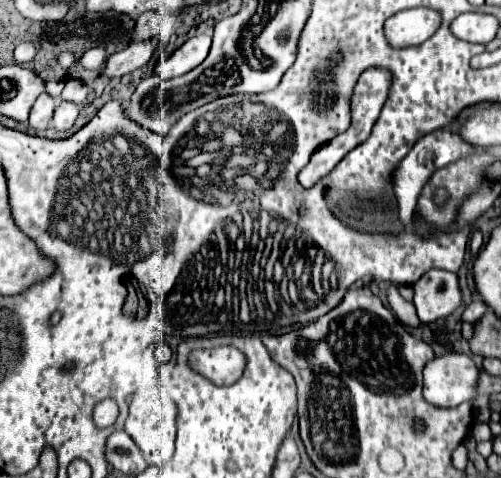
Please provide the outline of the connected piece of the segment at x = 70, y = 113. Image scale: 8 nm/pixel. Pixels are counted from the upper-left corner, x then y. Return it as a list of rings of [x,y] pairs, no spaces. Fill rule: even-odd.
[[[60,102],[52,116],[52,128],[54,130],[70,130],[74,126],[78,112],[80,112],[80,106],[76,106],[72,102]]]

